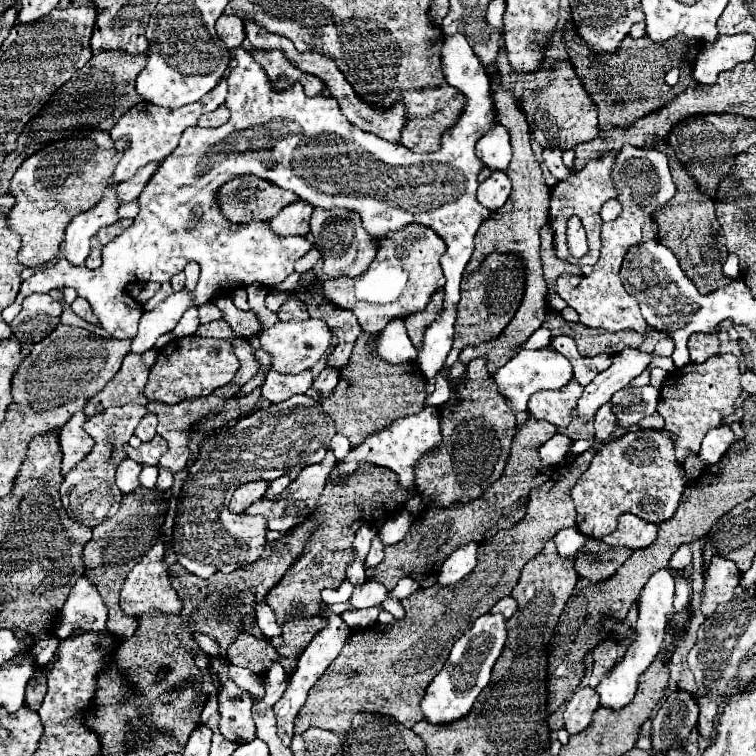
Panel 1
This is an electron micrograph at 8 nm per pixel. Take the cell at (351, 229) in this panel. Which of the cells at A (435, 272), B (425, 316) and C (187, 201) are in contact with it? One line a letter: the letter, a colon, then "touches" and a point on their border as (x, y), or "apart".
A: touches (361, 273)
B: apart
C: touches (358, 213)

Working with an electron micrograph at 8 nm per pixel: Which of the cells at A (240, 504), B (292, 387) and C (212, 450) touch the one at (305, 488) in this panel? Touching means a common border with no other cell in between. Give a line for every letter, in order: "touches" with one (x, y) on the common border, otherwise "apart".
A: touches (252, 504)
B: apart
C: touches (315, 463)

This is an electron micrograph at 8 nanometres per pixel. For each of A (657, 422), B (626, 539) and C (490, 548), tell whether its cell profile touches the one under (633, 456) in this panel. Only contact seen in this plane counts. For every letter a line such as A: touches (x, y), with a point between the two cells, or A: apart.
A: touches (652, 429)
B: touches (631, 514)
C: touches (573, 499)

